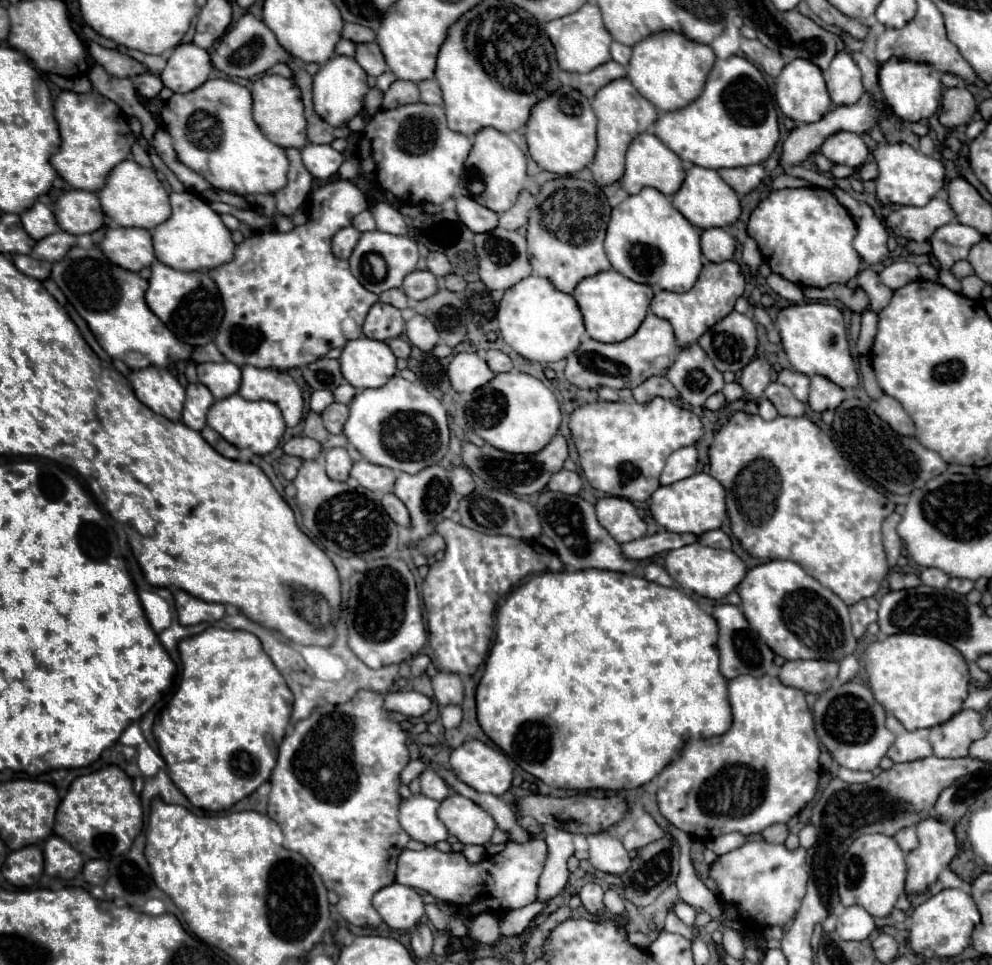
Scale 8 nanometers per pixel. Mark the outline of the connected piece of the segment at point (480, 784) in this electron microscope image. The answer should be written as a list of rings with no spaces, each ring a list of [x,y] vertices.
[[[476,739],[452,749],[450,765],[456,777],[476,791],[502,795],[512,785],[512,767],[506,755]]]

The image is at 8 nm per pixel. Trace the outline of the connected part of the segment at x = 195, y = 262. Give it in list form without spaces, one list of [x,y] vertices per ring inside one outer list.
[[[170,193],[172,215],[152,231],[154,255],[164,265],[178,271],[208,271],[234,257],[234,241],[220,215],[194,193]]]

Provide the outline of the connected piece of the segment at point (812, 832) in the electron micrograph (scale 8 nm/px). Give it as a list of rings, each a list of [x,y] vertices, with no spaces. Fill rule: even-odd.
[[[804,825],[802,829],[800,829],[800,833],[798,833],[798,837],[800,837],[800,845],[804,847],[804,849],[810,849],[812,845],[814,845],[814,841],[816,841],[816,829],[814,829],[814,825]]]

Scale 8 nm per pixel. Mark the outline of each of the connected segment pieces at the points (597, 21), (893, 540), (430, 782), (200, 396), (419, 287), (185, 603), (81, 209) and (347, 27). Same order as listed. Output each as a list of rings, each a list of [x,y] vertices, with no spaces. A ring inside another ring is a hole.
[[[584,3],[578,11],[564,15],[560,19],[546,23],[546,35],[550,37],[554,49],[556,49],[556,61],[562,71],[574,71],[574,73],[588,73],[594,69],[594,65],[602,65],[602,61],[610,59],[610,43],[612,37],[606,33],[606,27],[602,25],[602,13],[596,3]]]
[[[892,513],[884,523],[882,523],[882,541],[884,541],[884,549],[886,549],[886,555],[888,555],[888,563],[890,567],[896,565],[900,553],[902,553],[902,539],[898,537],[896,533],[896,527],[898,527],[898,521],[902,517],[898,513]]]
[[[426,769],[420,775],[420,785],[422,785],[422,793],[426,797],[432,797],[436,801],[442,801],[450,795],[450,787],[446,785],[446,781],[442,781],[442,777],[438,777],[434,771]]]
[[[190,383],[186,387],[186,403],[182,411],[182,421],[194,431],[202,431],[206,425],[206,413],[212,403],[214,403],[214,397],[206,385]]]
[[[412,271],[404,277],[402,291],[410,299],[420,301],[420,299],[426,299],[426,297],[434,295],[438,291],[438,283],[436,283],[436,277],[430,271]]]
[[[174,589],[174,601],[178,609],[178,621],[182,625],[196,625],[196,623],[214,623],[224,617],[224,605],[220,603],[206,603],[202,599],[192,597],[182,589]]]
[[[70,189],[58,197],[54,203],[54,215],[60,229],[72,235],[94,233],[102,227],[104,219],[96,193],[86,193],[80,189]]]
[[[344,23],[344,31],[342,31],[344,39],[350,39],[354,43],[366,43],[366,41],[374,41],[374,31],[366,29],[362,25],[354,25],[354,23]]]

